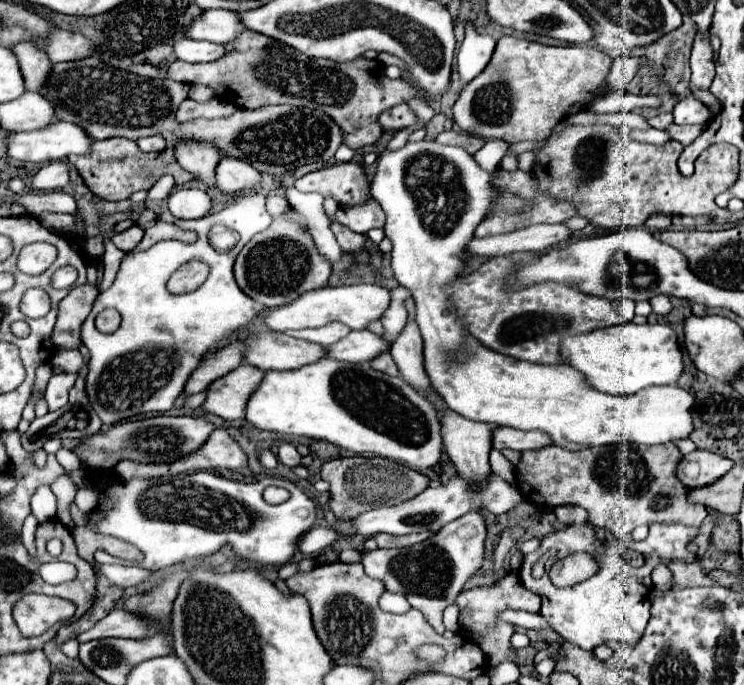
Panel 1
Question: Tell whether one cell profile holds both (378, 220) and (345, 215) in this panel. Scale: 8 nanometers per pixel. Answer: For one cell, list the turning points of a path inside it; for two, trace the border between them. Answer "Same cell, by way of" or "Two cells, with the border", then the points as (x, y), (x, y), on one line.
Same cell, by way of (376, 210), (368, 210)

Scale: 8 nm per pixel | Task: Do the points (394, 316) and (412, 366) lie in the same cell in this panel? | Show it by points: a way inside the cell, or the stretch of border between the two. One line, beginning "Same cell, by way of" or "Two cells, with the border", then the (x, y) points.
Two cells, with the border (389, 348), (395, 343), (395, 340), (397, 340), (399, 334), (401, 334), (403, 328), (405, 328), (408, 322)

